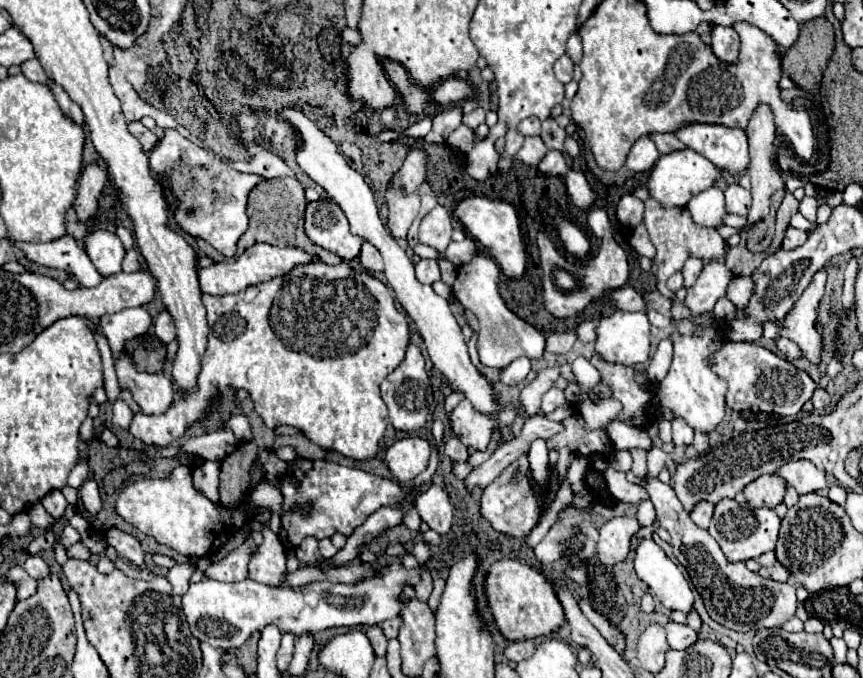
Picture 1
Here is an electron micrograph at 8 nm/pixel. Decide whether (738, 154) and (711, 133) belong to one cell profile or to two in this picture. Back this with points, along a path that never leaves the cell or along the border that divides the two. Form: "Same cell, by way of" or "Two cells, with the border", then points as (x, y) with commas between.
Same cell, by way of (709, 150)

